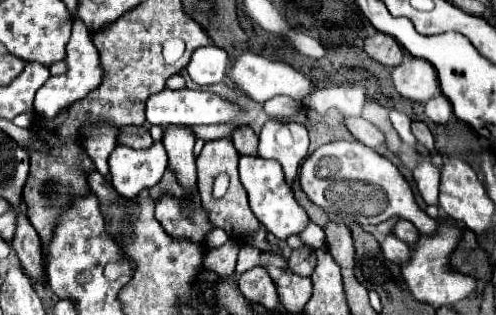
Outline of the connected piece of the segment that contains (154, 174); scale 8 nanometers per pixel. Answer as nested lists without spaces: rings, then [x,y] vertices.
[[[154,142],[146,150],[134,150],[118,144],[110,154],[110,182],[126,198],[134,198],[140,190],[160,182],[168,166],[168,156],[162,142]]]

